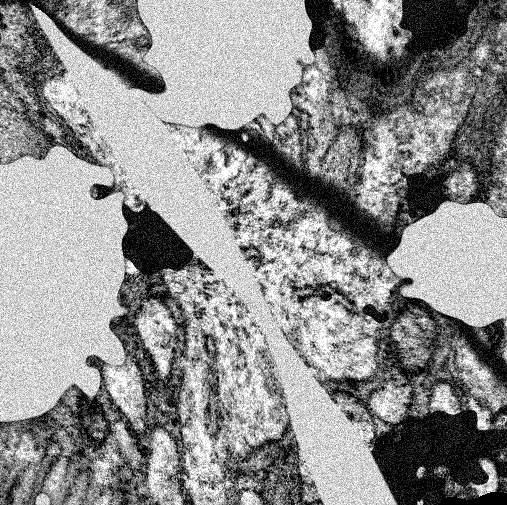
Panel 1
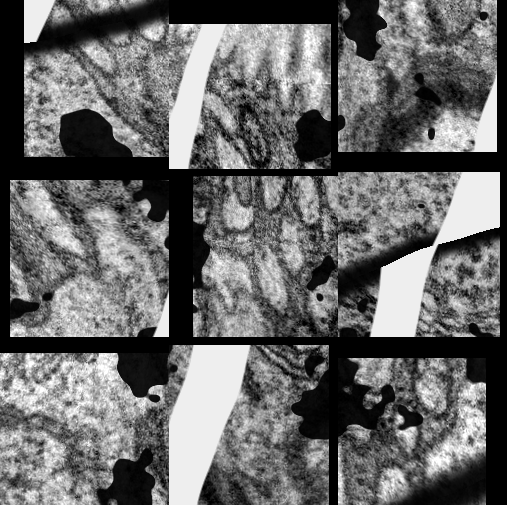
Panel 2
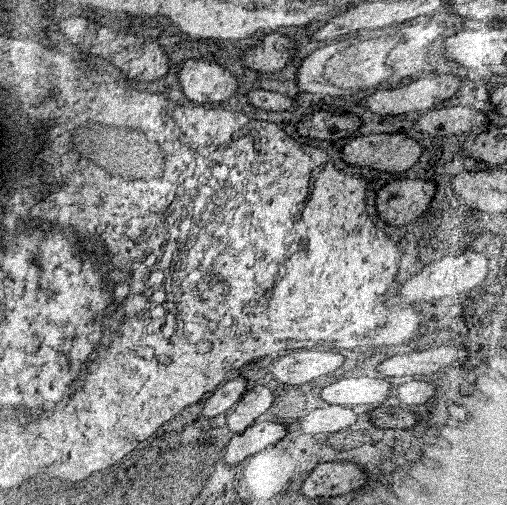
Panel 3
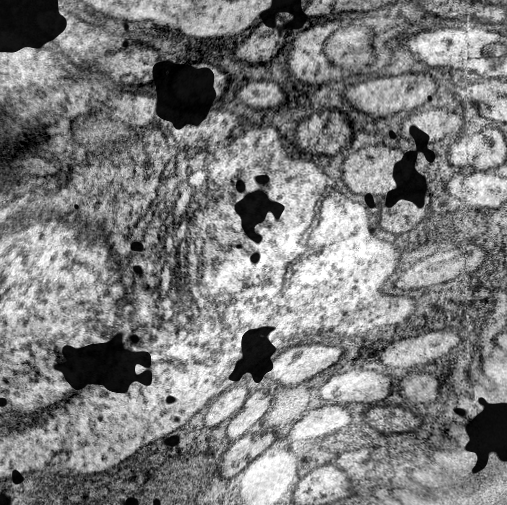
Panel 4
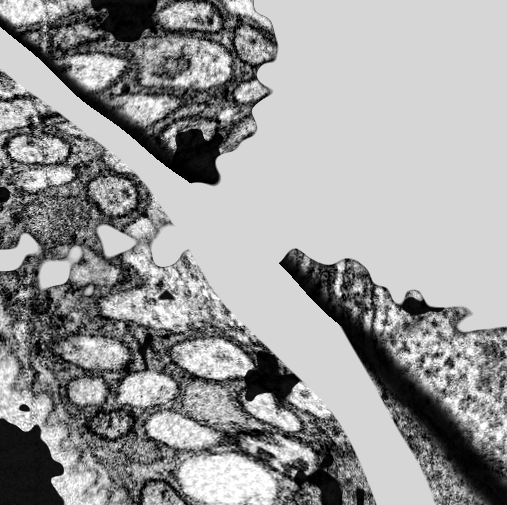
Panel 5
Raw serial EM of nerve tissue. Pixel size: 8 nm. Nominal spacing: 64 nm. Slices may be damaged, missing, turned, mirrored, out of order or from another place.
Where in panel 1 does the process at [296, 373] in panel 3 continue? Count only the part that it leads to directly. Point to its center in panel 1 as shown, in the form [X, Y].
[156, 329]

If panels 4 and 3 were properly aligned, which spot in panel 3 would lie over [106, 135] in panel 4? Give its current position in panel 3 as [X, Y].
[107, 139]

